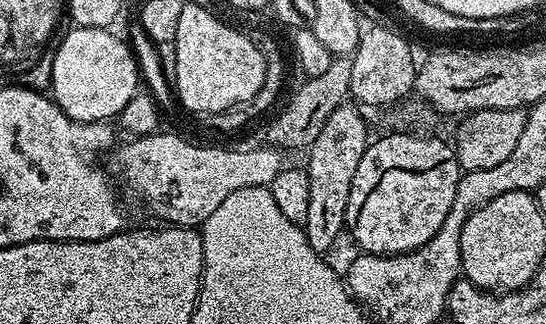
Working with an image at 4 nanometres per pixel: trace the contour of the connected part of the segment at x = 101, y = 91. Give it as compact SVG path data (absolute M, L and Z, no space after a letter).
M72 26L71 32L64 39L58 40L58 47L53 61L50 94L59 108L68 117L82 123L102 123L114 120L129 105L129 101L140 90L139 71L135 68L135 59L131 51L110 30L101 27Z

